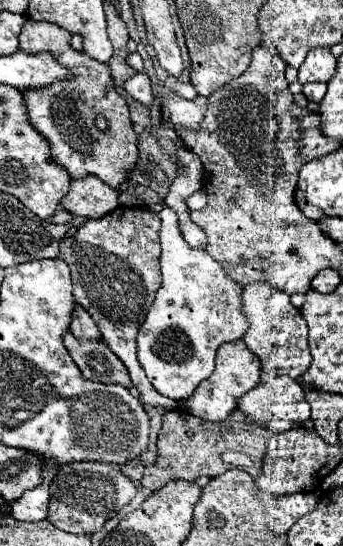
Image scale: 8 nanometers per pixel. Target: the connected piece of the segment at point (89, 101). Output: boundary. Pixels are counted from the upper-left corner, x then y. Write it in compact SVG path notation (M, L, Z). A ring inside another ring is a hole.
M33 20L25 22L19 38L21 50L27 54L41 50L61 54L61 62L73 70L73 82L59 82L57 86L49 86L49 90L37 90L37 94L23 94L29 118L33 128L47 138L53 158L65 166L71 178L85 178L91 174L109 184L113 190L119 190L137 162L137 134L131 126L127 102L113 90L109 64L93 62L87 54L73 50L69 42L71 34L59 26ZM97 116L107 118L105 130L95 126Z

